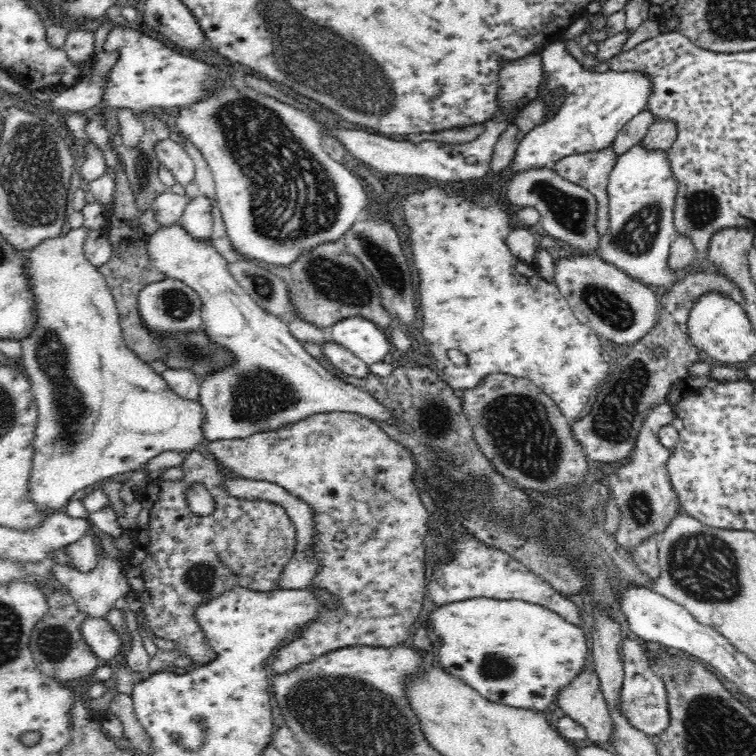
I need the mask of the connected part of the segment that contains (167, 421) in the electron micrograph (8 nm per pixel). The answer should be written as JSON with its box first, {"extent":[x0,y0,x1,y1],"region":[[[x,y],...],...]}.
{"extent":[20,227,204,512],"region":[[[83,227],[79,230],[72,230],[65,235],[56,236],[56,238],[42,240],[34,248],[28,248],[28,250],[22,249],[22,252],[25,252],[25,266],[24,272],[22,273],[28,279],[28,289],[30,289],[32,299],[34,299],[34,310],[32,311],[34,311],[34,317],[37,319],[33,323],[33,332],[20,340],[22,364],[24,364],[24,370],[28,374],[38,409],[35,437],[33,440],[33,466],[32,473],[30,473],[28,478],[26,499],[32,501],[38,509],[46,512],[61,512],[61,509],[66,507],[84,488],[88,488],[92,484],[97,484],[104,480],[104,478],[145,469],[147,462],[155,456],[158,456],[158,454],[162,454],[162,452],[168,450],[184,452],[184,450],[194,448],[196,444],[202,444],[202,440],[204,440],[204,437],[202,437],[204,411],[202,411],[198,400],[184,399],[184,397],[172,393],[164,377],[160,377],[160,375],[154,373],[150,365],[140,360],[140,357],[132,349],[129,349],[128,345],[124,342],[115,298],[109,289],[108,283],[105,281],[104,275],[84,255],[84,238],[88,236],[88,232],[89,230]]]}

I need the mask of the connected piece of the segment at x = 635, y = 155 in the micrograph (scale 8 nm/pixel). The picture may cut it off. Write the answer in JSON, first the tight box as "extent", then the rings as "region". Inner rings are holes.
{"extent":[593,145,677,287],"region":[[[642,145],[630,147],[628,152],[622,153],[617,158],[609,174],[607,193],[609,232],[604,235],[599,234],[598,246],[593,251],[593,255],[645,285],[670,287],[676,282],[676,272],[669,270],[667,261],[670,246],[676,238],[673,207],[677,196],[677,186],[666,151],[648,151]]]}

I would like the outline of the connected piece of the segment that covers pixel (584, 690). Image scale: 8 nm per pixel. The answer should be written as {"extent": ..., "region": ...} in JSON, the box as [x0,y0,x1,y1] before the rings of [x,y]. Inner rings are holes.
{"extent":[554,665,614,744],"region":[[[584,665],[583,670],[559,691],[554,706],[584,726],[592,744],[611,742],[614,728],[596,669],[588,670]]]}

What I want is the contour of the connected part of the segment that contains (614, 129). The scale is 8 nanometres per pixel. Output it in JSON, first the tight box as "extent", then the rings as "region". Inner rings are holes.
{"extent":[510,43,650,172],"region":[[[547,43],[540,52],[542,57],[545,87],[550,90],[564,88],[567,95],[560,103],[552,118],[536,125],[517,144],[510,172],[530,168],[554,168],[554,164],[565,156],[576,153],[593,153],[612,147],[625,124],[646,108],[650,79],[640,73],[590,73],[583,69],[583,57],[573,56],[564,47],[564,43]]]}

